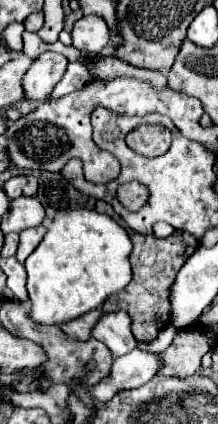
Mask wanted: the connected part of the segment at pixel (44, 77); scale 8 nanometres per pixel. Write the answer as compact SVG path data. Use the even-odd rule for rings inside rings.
M46 51L26 71L22 77L22 89L28 101L46 101L54 89L54 85L62 79L66 71L68 59L60 53Z

